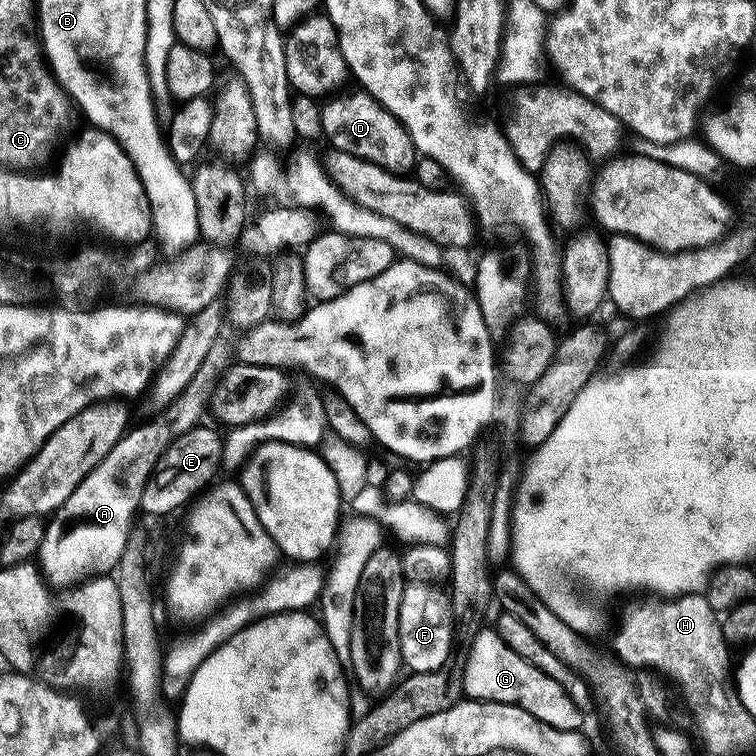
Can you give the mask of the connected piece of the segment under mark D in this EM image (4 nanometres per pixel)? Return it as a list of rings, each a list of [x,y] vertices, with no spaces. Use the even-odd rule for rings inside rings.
[[[355,91],[349,96],[336,94],[323,101],[323,139],[329,140],[335,151],[354,154],[358,159],[374,162],[388,172],[411,173],[417,165],[418,153],[410,134],[402,126],[402,122],[394,118],[394,114],[390,114],[390,110],[383,108],[368,92]]]

